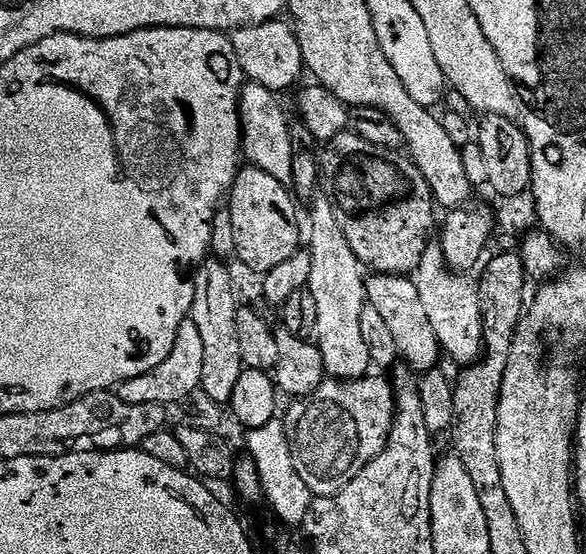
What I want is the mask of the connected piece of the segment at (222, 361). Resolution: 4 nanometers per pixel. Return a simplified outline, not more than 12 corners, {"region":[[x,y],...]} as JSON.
{"region":[[225,263],[196,267],[201,394],[230,403],[245,369]]}

